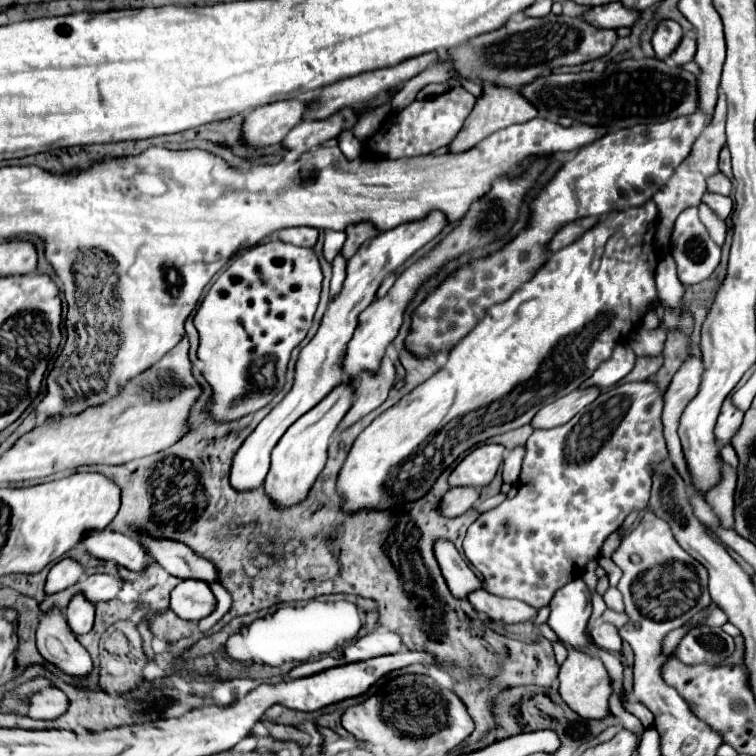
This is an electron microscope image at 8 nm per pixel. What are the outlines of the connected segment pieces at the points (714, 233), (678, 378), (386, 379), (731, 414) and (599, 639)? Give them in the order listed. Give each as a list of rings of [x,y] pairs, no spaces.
[[[700,204],[700,212],[702,212],[702,220],[704,220],[704,224],[706,224],[712,240],[716,240],[716,244],[724,244],[726,230],[728,230],[726,222],[720,216],[716,216],[716,212],[710,210],[706,204]]]
[[[688,358],[682,364],[682,368],[674,374],[670,388],[664,394],[664,412],[662,412],[664,440],[666,440],[670,460],[676,464],[676,470],[680,472],[680,476],[686,478],[686,482],[688,482],[688,476],[684,472],[684,454],[682,454],[682,446],[680,446],[680,438],[678,438],[676,430],[678,430],[684,408],[698,394],[700,378],[704,372],[702,366],[704,366],[702,360]]]
[[[390,358],[382,360],[380,372],[376,376],[360,376],[360,384],[356,386],[356,402],[352,404],[348,414],[342,418],[338,430],[342,432],[354,426],[366,414],[376,410],[388,398],[388,392],[394,386],[394,376],[396,376],[396,370]]]
[[[730,398],[724,400],[722,404],[722,410],[720,410],[720,416],[718,416],[718,422],[716,422],[716,438],[722,446],[730,444],[732,436],[740,430],[742,426],[742,418],[744,418],[744,412],[738,410]]]
[[[602,622],[598,624],[594,630],[592,630],[592,638],[594,642],[604,648],[604,650],[610,650],[610,652],[618,652],[620,646],[622,646],[622,638],[618,634],[618,628],[610,622]]]

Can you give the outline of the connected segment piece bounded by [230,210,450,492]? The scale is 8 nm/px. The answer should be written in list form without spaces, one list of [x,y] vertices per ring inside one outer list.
[[[432,210],[428,216],[406,222],[402,226],[396,226],[392,230],[382,232],[380,236],[368,240],[362,244],[362,248],[348,260],[348,276],[344,280],[342,292],[330,302],[322,324],[312,338],[308,346],[302,348],[298,362],[296,362],[296,380],[292,390],[284,396],[284,400],[272,408],[272,412],[258,424],[258,428],[246,438],[242,448],[236,452],[234,462],[232,462],[232,472],[230,472],[230,486],[236,492],[252,492],[258,490],[264,484],[264,478],[270,468],[270,452],[282,438],[282,434],[308,410],[312,410],[328,392],[332,392],[338,384],[342,384],[344,376],[340,372],[342,356],[346,352],[346,344],[350,342],[356,326],[358,326],[358,316],[360,312],[374,300],[376,290],[380,282],[390,274],[396,272],[414,252],[418,252],[422,246],[426,246],[430,240],[434,240],[446,226],[448,218],[442,210]]]

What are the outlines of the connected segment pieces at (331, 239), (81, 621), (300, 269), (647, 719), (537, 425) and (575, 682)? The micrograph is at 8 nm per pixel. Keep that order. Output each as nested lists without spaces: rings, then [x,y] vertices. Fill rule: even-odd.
[[[328,230],[326,236],[324,236],[324,258],[332,264],[334,258],[342,252],[342,244],[346,240],[346,234],[344,232],[332,232]]]
[[[74,596],[72,604],[66,608],[66,622],[76,636],[90,632],[94,624],[94,606],[84,602],[82,596]]]
[[[272,240],[240,252],[212,284],[194,316],[194,324],[200,332],[198,358],[204,364],[202,376],[212,388],[212,398],[206,406],[212,420],[232,422],[258,412],[284,388],[290,354],[312,328],[312,318],[320,302],[322,278],[322,268],[312,248]]]
[[[622,694],[622,708],[626,710],[626,712],[630,712],[630,714],[634,714],[640,722],[642,722],[642,726],[644,728],[648,728],[648,726],[652,726],[652,720],[654,720],[654,716],[652,716],[652,712],[642,704],[642,702],[630,702],[624,694]]]
[[[578,388],[578,390],[570,392],[568,396],[544,406],[532,418],[530,424],[534,430],[550,430],[550,428],[562,426],[564,422],[572,420],[584,406],[592,404],[598,394],[600,394],[598,388]]]
[[[564,644],[568,650],[568,658],[560,666],[560,696],[562,700],[582,718],[586,720],[604,720],[610,716],[610,696],[612,696],[612,680],[608,676],[608,670],[604,668],[600,658],[592,658],[586,652],[572,648],[570,644]]]

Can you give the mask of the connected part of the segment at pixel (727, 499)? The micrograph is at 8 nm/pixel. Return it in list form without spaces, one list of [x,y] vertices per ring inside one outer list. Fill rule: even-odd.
[[[724,464],[724,484],[720,484],[720,488],[716,488],[716,492],[712,492],[712,500],[708,500],[708,504],[712,506],[712,510],[718,514],[720,522],[724,528],[732,528],[734,518],[732,518],[732,510],[734,510],[734,488],[736,488],[736,474],[734,470]]]

